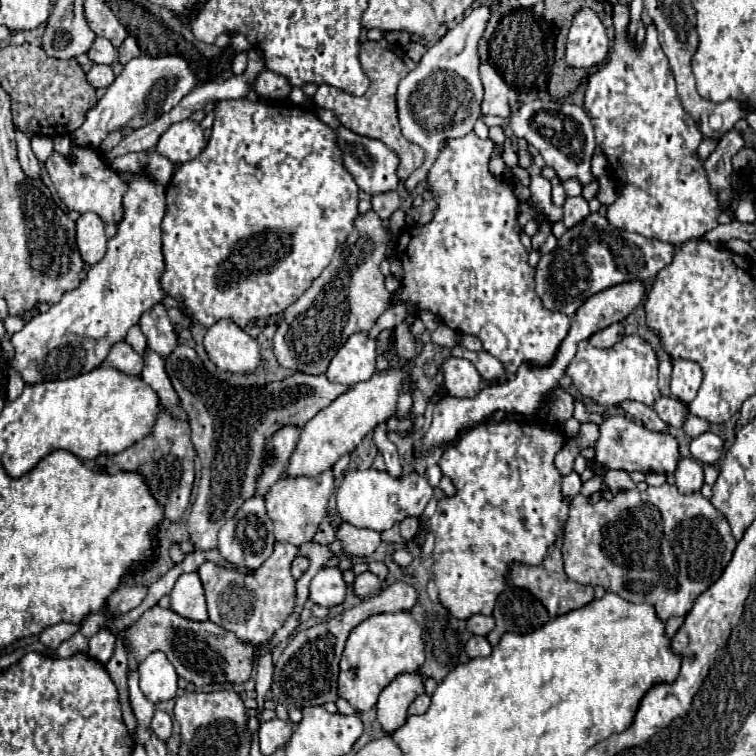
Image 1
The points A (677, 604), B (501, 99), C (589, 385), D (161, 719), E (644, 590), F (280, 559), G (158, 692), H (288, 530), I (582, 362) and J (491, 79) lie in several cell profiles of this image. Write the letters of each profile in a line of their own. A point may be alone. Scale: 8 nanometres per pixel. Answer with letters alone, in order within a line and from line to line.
A E
B J
C I
D
F
G
H

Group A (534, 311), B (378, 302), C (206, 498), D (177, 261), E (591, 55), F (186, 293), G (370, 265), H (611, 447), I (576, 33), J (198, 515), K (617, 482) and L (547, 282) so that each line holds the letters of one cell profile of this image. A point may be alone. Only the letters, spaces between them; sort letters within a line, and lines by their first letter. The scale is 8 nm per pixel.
A
B G
C J
D F
E I
H
K
L

